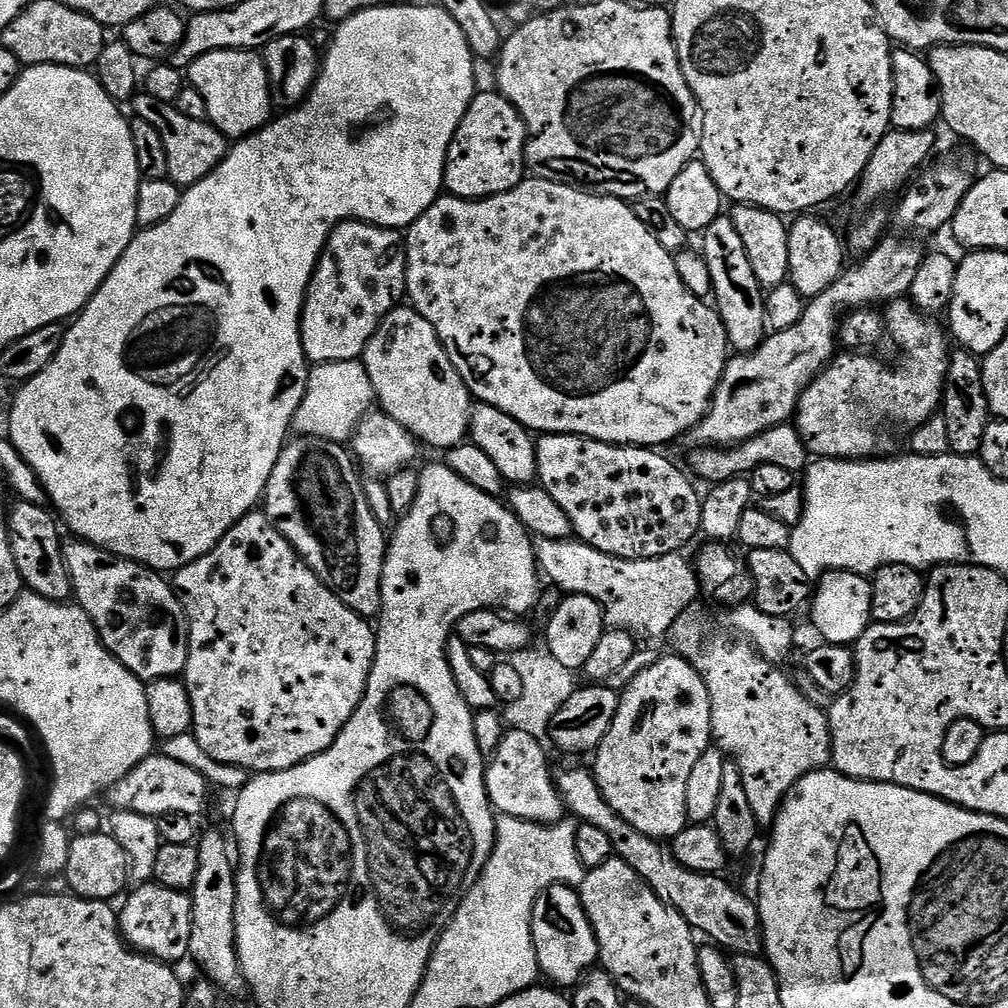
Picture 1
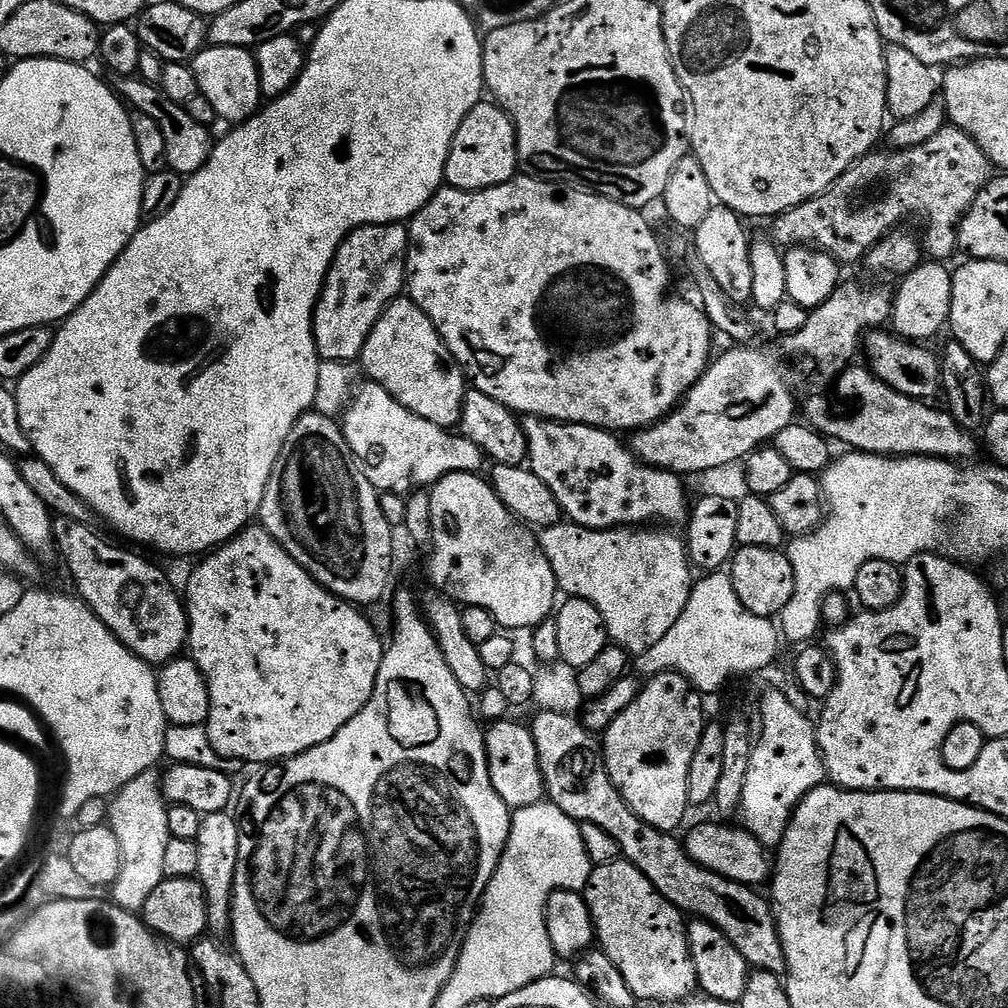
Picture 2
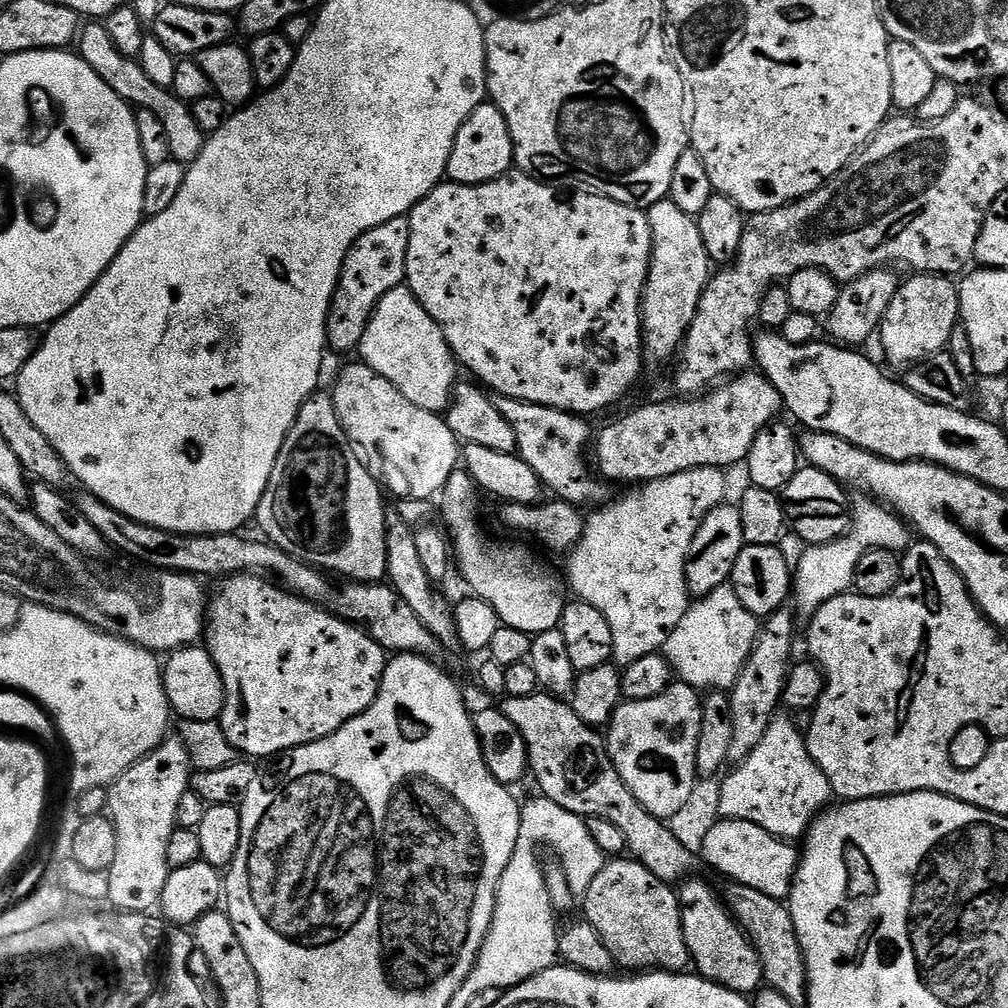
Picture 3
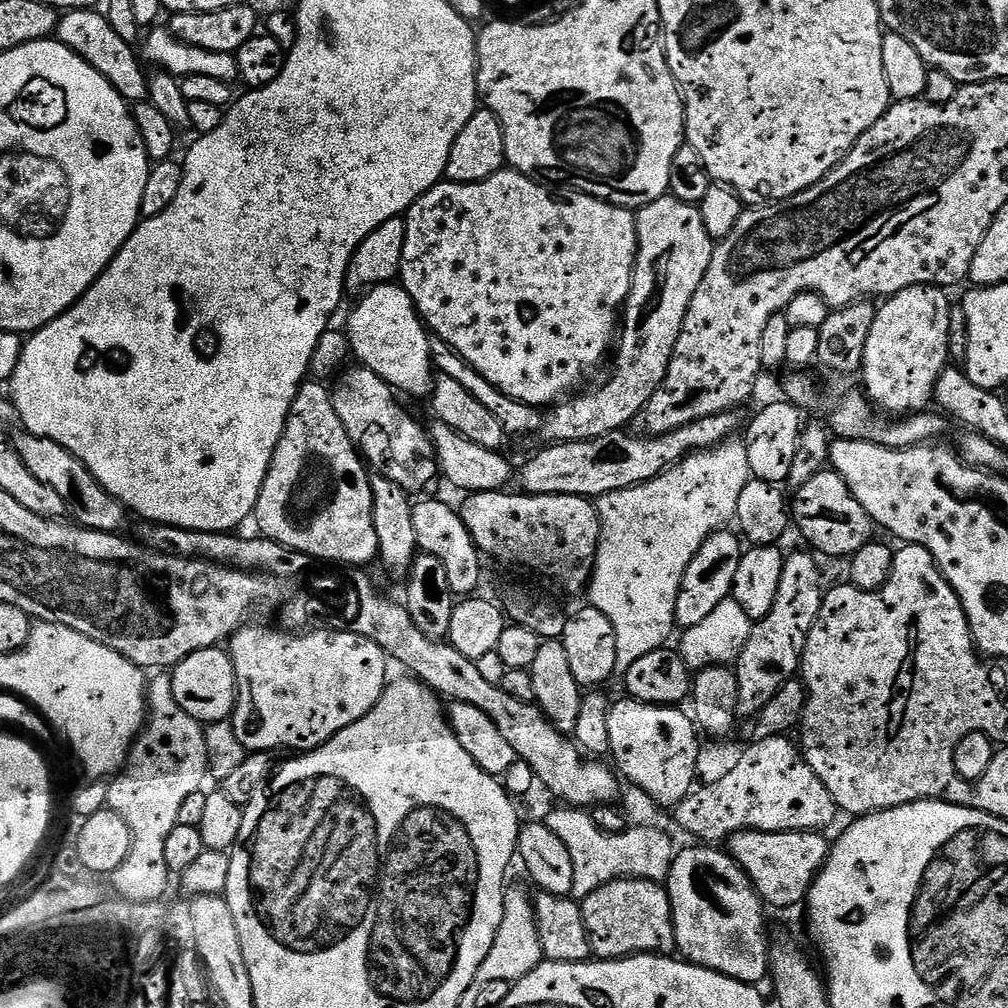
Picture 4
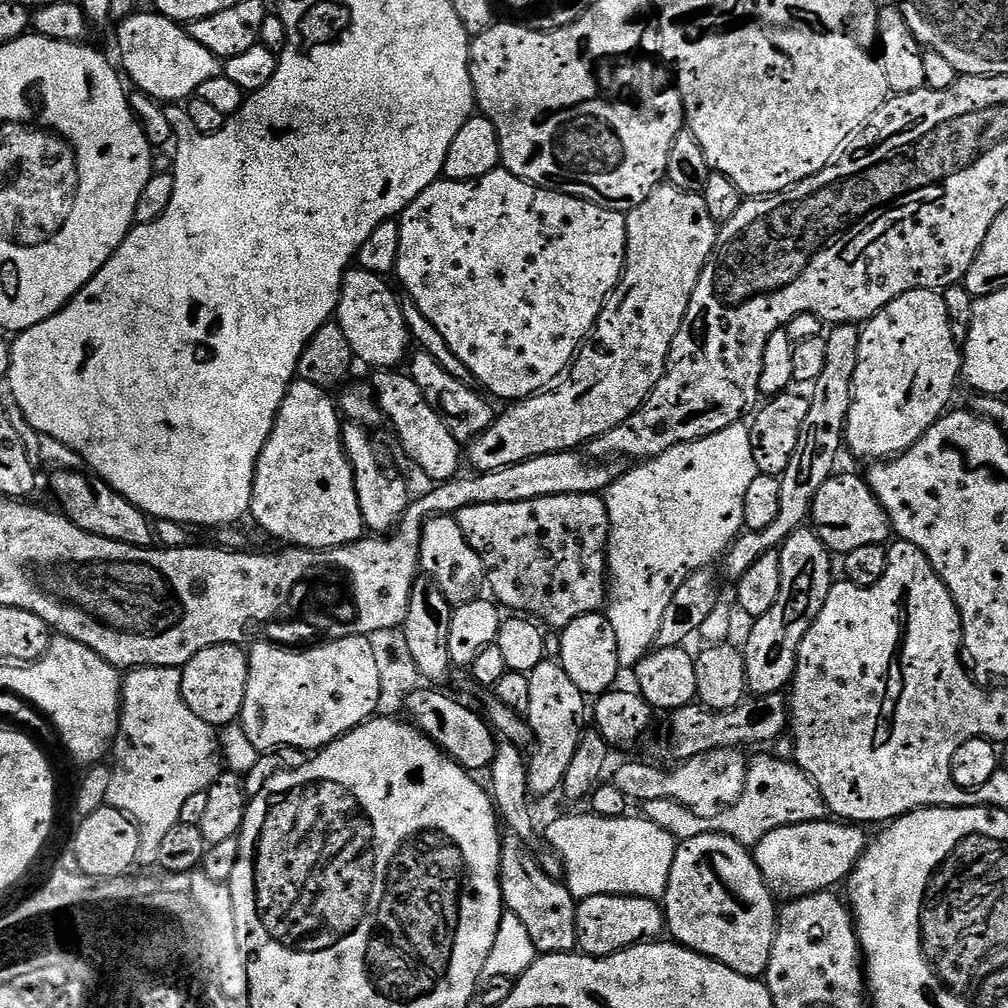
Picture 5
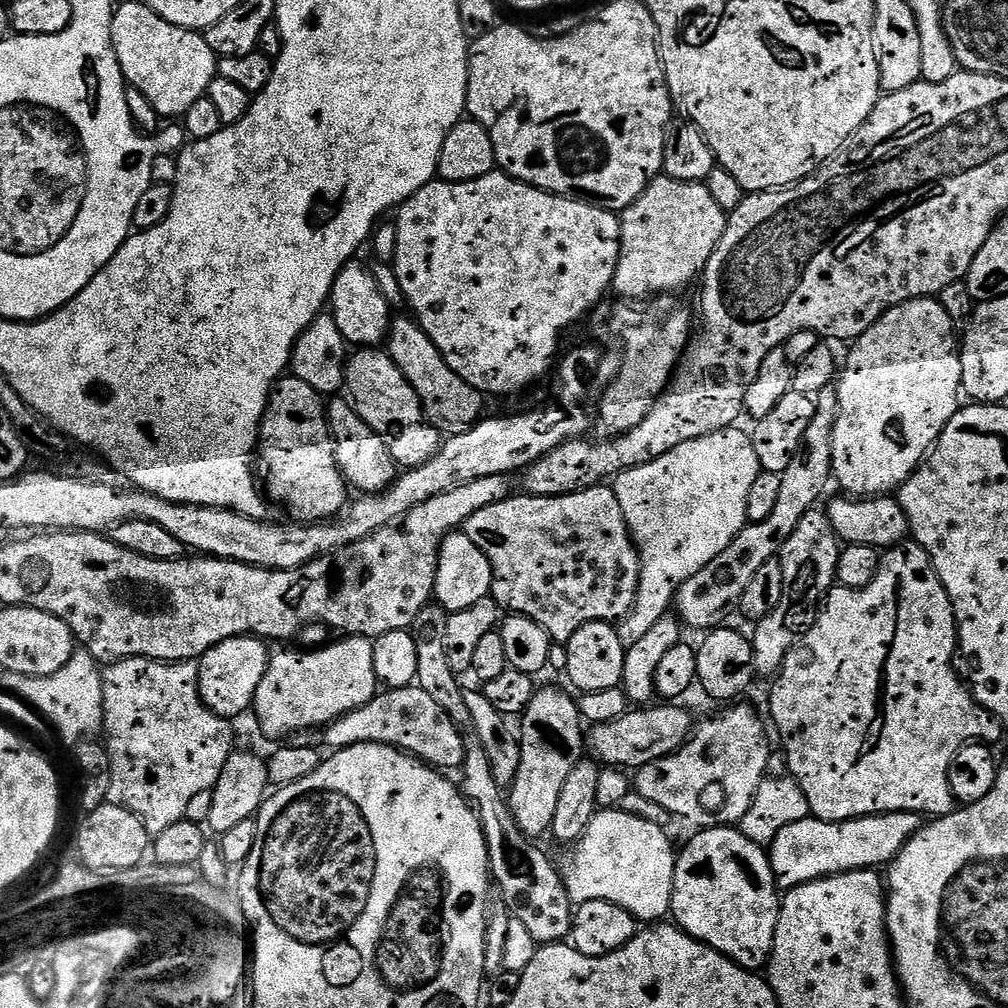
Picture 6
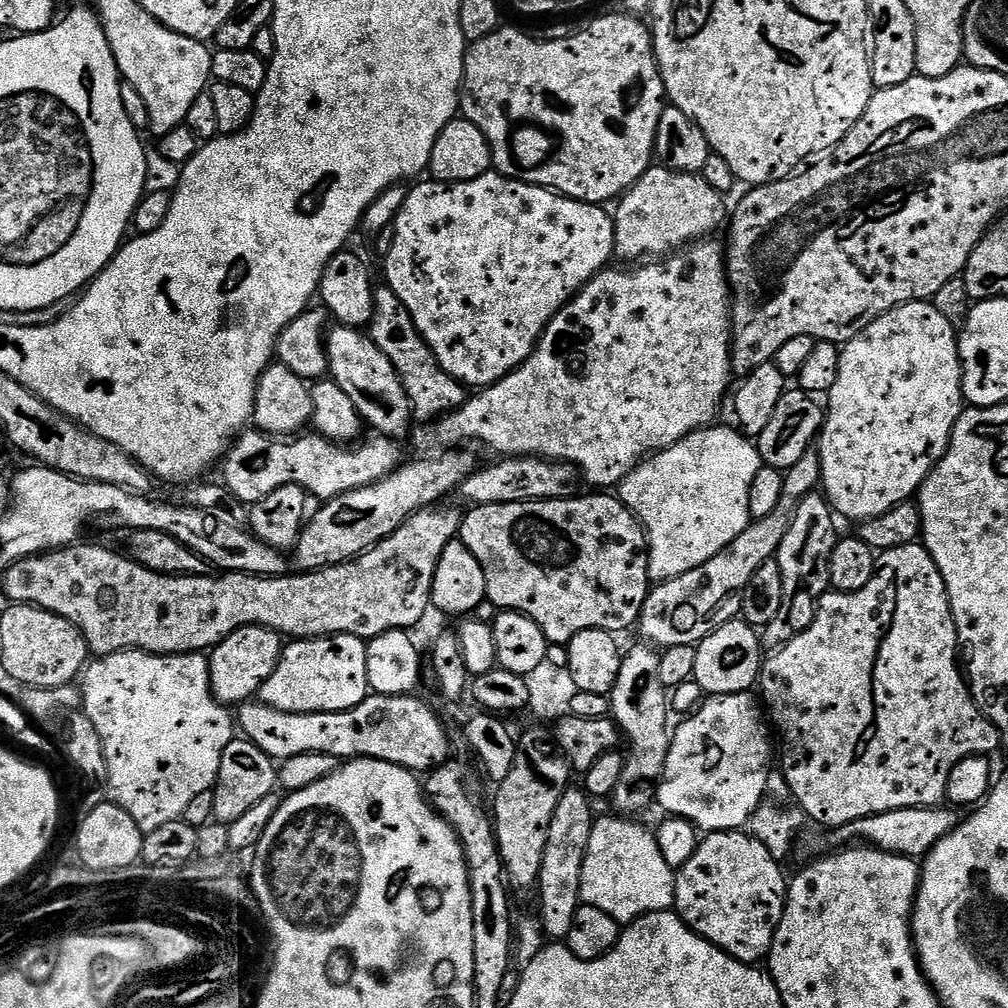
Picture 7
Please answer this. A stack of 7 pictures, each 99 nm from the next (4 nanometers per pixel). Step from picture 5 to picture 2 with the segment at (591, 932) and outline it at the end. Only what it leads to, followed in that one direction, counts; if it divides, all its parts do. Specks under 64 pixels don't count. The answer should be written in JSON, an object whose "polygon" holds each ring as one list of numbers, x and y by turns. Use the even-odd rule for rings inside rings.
{"polygon":[[621,858,613,864,593,867,582,895,592,915,599,951,605,952,610,962,614,962,614,966,622,970,622,978,626,978,626,986,630,986,637,1001,661,1000,668,1006,675,1006,679,1000,697,995,696,971,688,949,685,917,679,908,675,908,670,901,662,898,662,894,658,894,658,890,654,890,651,882,635,866]]}

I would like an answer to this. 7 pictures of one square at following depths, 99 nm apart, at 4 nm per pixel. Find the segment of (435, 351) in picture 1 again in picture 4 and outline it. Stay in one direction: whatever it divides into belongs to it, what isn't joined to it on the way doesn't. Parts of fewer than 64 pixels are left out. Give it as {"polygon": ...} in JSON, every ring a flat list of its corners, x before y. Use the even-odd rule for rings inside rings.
{"polygon":[[389,282,377,284,363,293,364,296,356,304,352,317,348,320,346,335,351,355,357,356,359,363,373,371,397,393,405,392,408,396,427,397,432,391,434,383,434,369,432,355,430,354,430,332,420,313,416,311,416,304,410,298,410,294,399,283]]}

